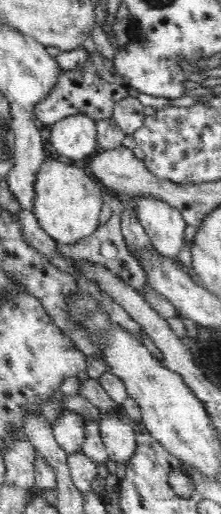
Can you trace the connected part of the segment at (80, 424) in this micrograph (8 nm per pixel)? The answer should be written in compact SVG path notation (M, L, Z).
M65 408L59 420L52 422L57 443L69 454L81 450L86 438L87 420L81 413Z

